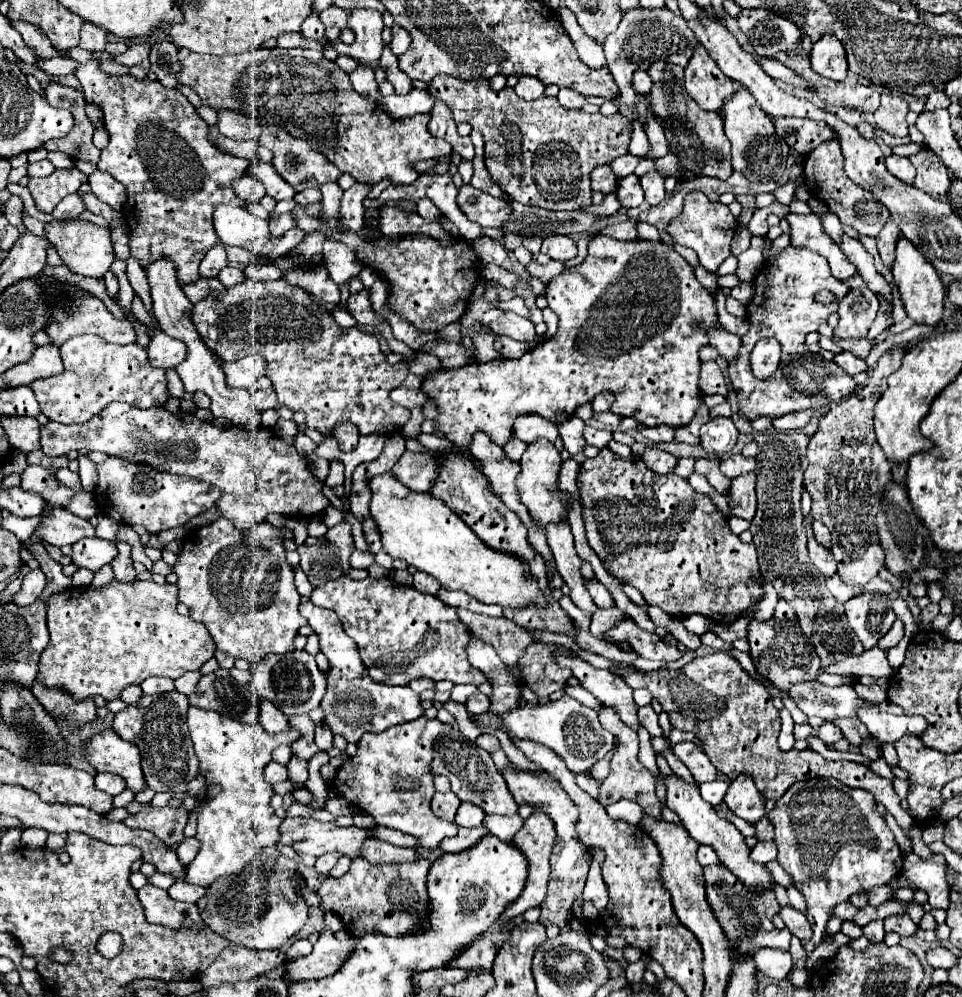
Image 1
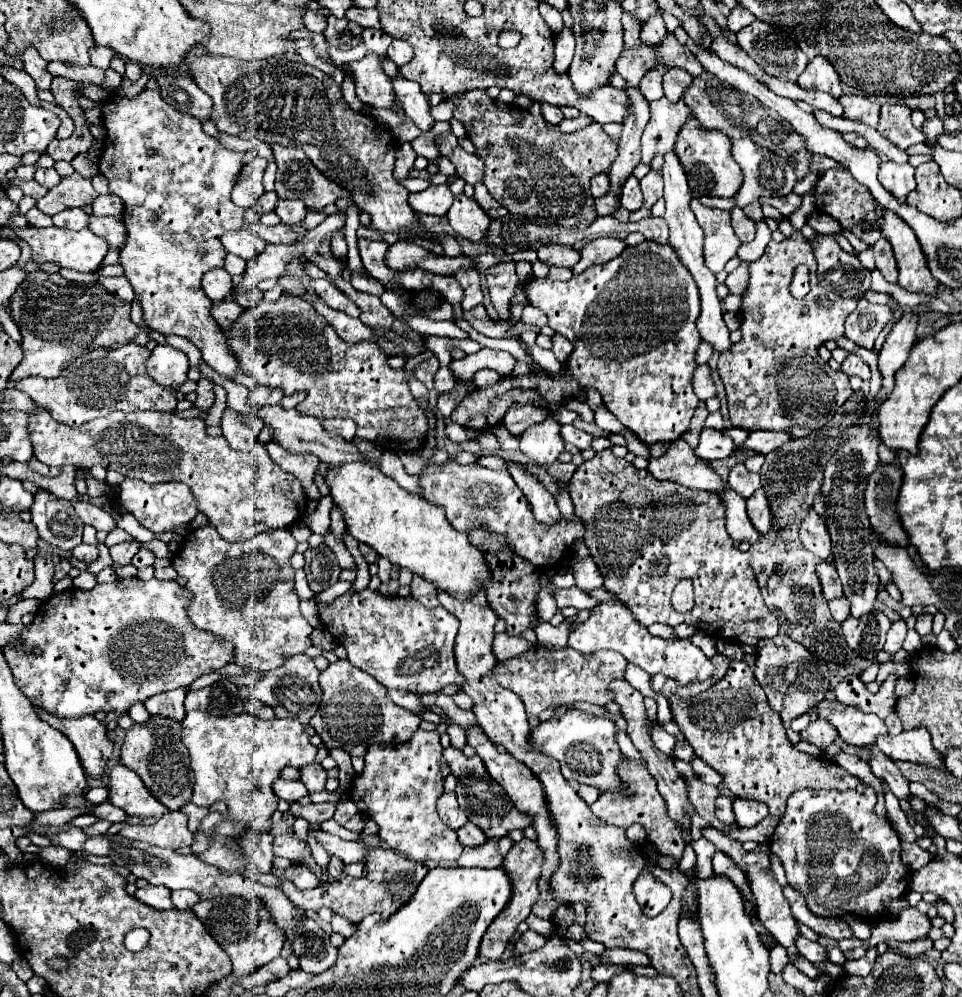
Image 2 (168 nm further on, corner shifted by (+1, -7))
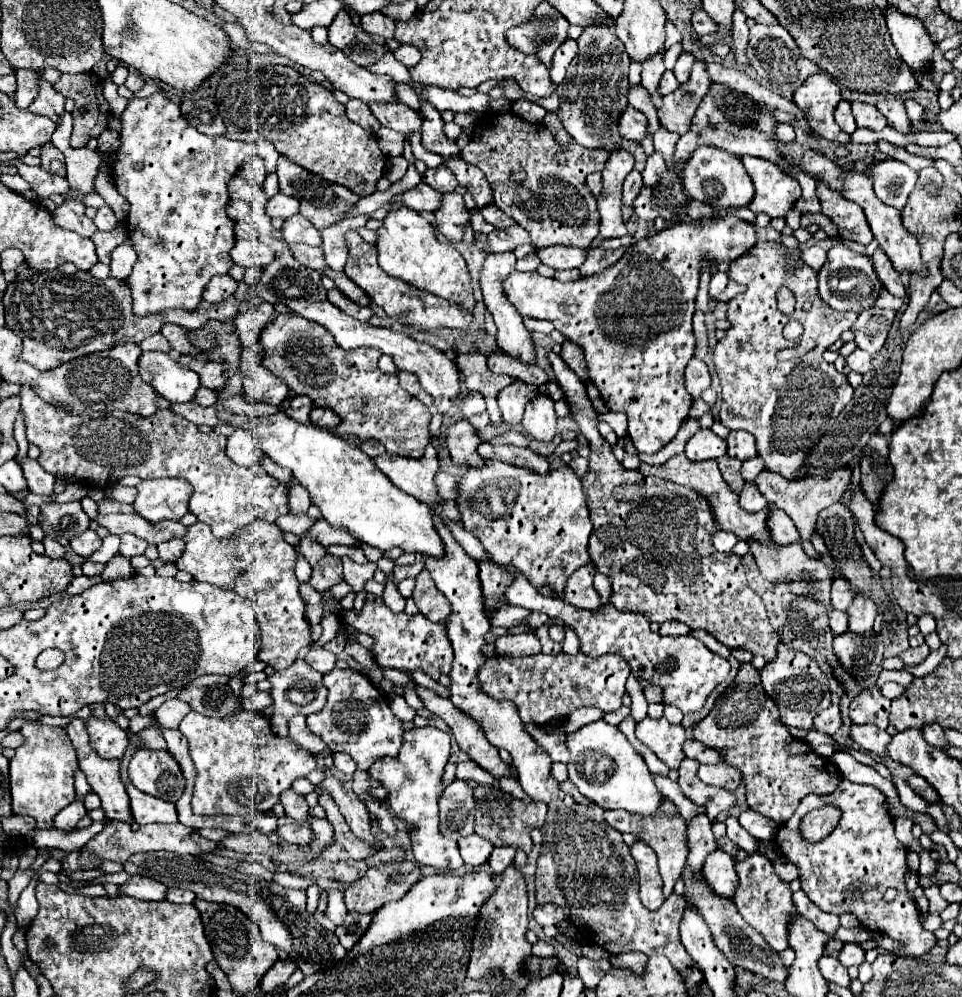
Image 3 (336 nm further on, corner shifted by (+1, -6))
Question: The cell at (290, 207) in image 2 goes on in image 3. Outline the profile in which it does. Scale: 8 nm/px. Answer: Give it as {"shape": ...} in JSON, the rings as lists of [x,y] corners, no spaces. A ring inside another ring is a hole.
{"shape":[[[292,215],[290,219],[286,219],[282,227],[282,235],[288,245],[294,245],[294,243],[322,245],[322,237],[316,231],[316,227],[308,219],[302,219],[302,215]]]}

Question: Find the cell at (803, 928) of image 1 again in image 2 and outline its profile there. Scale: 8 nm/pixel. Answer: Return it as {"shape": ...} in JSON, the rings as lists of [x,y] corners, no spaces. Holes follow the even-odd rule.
{"shape":[[[798,938],[798,950],[800,950],[800,954],[802,954],[806,960],[810,960],[812,964],[820,964],[820,962],[826,962],[826,960],[828,960],[826,950],[824,950],[820,944],[810,942],[810,940],[806,940],[806,938]]]}

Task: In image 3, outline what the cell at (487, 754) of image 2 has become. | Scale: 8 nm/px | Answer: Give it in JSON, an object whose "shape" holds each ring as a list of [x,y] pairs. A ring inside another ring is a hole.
{"shape":[[[420,685],[416,687],[416,693],[424,701],[426,709],[436,713],[452,729],[458,747],[466,751],[472,761],[476,761],[484,771],[488,771],[498,781],[502,777],[512,777],[512,765],[500,759],[498,749],[488,743],[488,739],[480,731],[480,725],[468,713],[456,709],[454,703],[450,703],[450,699],[444,699]]]}

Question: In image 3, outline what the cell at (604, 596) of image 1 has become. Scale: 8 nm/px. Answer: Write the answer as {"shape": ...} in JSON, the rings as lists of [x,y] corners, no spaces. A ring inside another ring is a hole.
{"shape":[[[602,573],[594,575],[594,589],[600,593],[602,605],[608,603],[608,597],[610,597],[610,579],[606,579],[606,575],[602,575]]]}

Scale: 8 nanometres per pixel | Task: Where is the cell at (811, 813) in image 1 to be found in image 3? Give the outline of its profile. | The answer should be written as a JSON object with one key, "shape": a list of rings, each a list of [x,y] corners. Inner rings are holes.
{"shape":[[[842,779],[836,791],[830,795],[806,795],[794,815],[778,827],[774,843],[778,851],[798,867],[802,891],[818,909],[834,915],[854,913],[862,927],[868,931],[886,933],[904,945],[902,953],[920,957],[936,945],[936,937],[920,925],[920,913],[914,905],[914,899],[908,899],[904,883],[908,871],[908,851],[894,835],[894,821],[886,811],[884,801],[884,793],[880,793],[876,787]],[[824,805],[842,809],[842,817],[828,837],[818,843],[810,843],[802,837],[800,823],[806,813]],[[888,887],[898,891],[896,901],[884,901],[884,891]]]}

